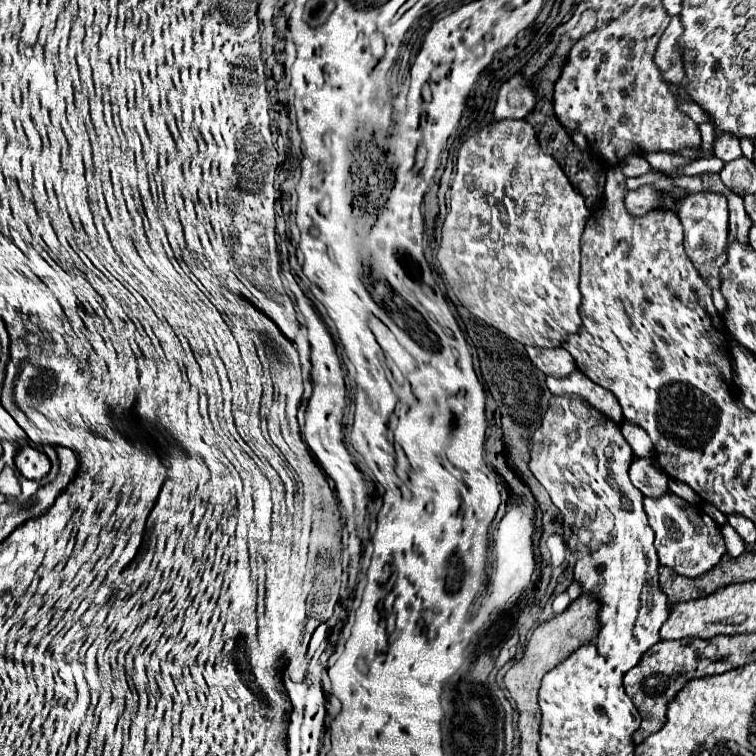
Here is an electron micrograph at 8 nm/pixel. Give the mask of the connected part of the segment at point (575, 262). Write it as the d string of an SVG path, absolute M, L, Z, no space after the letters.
M504 119L504 121L494 121L494 123L486 125L476 135L466 139L464 145L460 147L460 153L456 159L456 175L454 175L454 181L450 187L450 199L452 199L450 201L450 213L448 213L444 227L442 227L442 243L438 249L438 261L440 261L442 271L446 275L446 281L452 287L458 301L474 317L482 319L488 327L498 329L500 333L504 333L506 337L510 337L514 341L520 341L522 345L560 347L570 333L576 333L580 329L580 315L578 315L578 307L580 307L580 293L578 293L580 235L582 235L582 229L584 229L590 213L584 205L584 197L572 187L572 183L564 175L564 171L560 169L556 159L542 151L542 147L538 145L534 129L526 121Z

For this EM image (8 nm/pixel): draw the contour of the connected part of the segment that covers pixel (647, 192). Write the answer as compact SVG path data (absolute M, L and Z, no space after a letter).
M642 185L636 191L626 193L626 209L632 215L644 215L648 211L658 209L662 191L658 191L654 185Z

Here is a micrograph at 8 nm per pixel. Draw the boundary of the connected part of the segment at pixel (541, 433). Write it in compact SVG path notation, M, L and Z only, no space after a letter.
M558 395L558 397L552 397L550 399L550 407L546 411L546 417L542 421L542 427L532 435L530 439L530 471L534 473L534 477L542 483L542 487L548 491L548 495L552 497L552 503L560 509L560 513L564 515L564 541L568 545L568 549L572 549L578 557L576 561L576 567L574 567L574 579L578 583L582 583L582 589L584 591L590 591L594 593L602 607L600 607L600 633L598 633L598 639L596 639L596 649L598 653L606 659L606 663L612 665L612 669L620 675L624 675L626 671L630 671L632 667L638 665L638 661L642 659L642 655L660 641L660 627L662 623L668 619L668 605L666 605L666 595L660 591L658 587L658 557L656 557L656 547L654 547L654 531L650 529L648 525L648 519L646 519L646 513L644 513L644 505L642 505L642 499L644 495L630 483L628 479L628 467L634 459L634 453L630 453L630 445L626 445L626 439L622 437L620 433L620 425L616 421L610 421L610 417L606 417L604 413L596 411L588 401L584 401L582 397L578 395Z

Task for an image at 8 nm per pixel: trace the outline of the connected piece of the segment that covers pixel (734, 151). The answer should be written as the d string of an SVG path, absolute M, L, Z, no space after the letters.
M722 133L722 135L716 137L714 153L716 153L716 157L720 157L724 161L732 161L732 159L736 159L736 157L742 155L738 139L732 137L732 135L728 135L728 133Z

